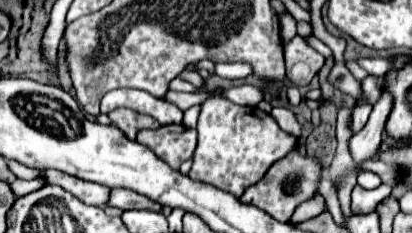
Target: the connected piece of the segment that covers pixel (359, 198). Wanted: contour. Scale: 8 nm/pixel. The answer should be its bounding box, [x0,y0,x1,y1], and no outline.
[352,183,392,215]

